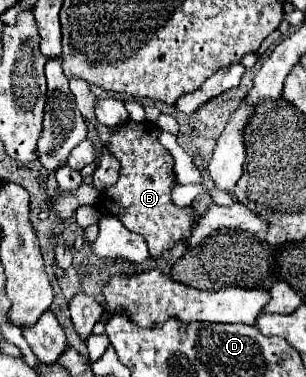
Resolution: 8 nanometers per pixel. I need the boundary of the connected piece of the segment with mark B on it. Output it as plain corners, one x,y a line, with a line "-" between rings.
70,81
70,89
76,97
78,109
84,113
86,119
92,119
98,127
100,137
108,139
108,149
124,163
118,181
104,191
104,213
118,217
128,229
142,235
148,243
150,255
160,257
162,253
170,251
178,243
188,243
188,233
192,233
192,225
196,225
196,217
200,217
192,205
178,207
172,201
172,189
178,185
174,173
174,159
172,155
160,145
160,129
156,123
122,123
116,133
110,133
108,127
98,125
94,117
94,103
96,97
90,93
86,81

